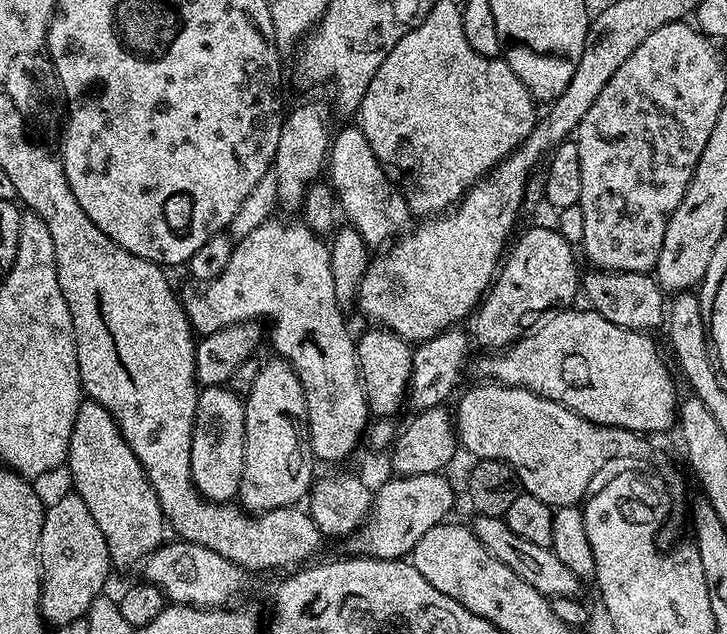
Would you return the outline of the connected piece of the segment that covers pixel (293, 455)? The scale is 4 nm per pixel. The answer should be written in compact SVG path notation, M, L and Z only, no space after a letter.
M271 359L261 363L254 386L243 397L246 442L238 500L245 512L253 514L299 505L314 483L304 387L287 360Z

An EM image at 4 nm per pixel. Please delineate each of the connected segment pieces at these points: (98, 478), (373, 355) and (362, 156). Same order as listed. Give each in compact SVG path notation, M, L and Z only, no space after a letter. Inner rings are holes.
M85 399L74 418L66 472L72 475L71 487L90 506L90 514L98 522L102 538L106 538L108 553L117 569L132 568L135 564L137 567L165 543L166 521L158 494L154 494L142 462L130 450L116 419L96 400Z
M383 326L369 327L369 332L364 332L356 340L356 361L360 371L360 381L364 387L364 397L368 403L368 411L376 418L392 418L399 410L400 403L405 403L406 393L412 383L412 354L413 345L404 340L398 334L394 334L389 328Z
M358 126L344 128L333 135L328 149L326 176L336 193L336 202L349 225L362 234L368 246L380 244L384 246L393 238L405 231L404 223L410 220L408 204L399 188L392 183L384 168L374 158L374 150L370 150L370 142L366 142L366 134ZM329 176L329 177L328 177Z

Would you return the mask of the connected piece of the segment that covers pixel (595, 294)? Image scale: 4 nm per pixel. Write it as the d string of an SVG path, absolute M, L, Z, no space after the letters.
M592 268L585 276L583 273L582 296L588 299L591 311L626 330L648 332L659 324L661 327L666 320L666 293L655 275L646 272L606 272L603 268Z

